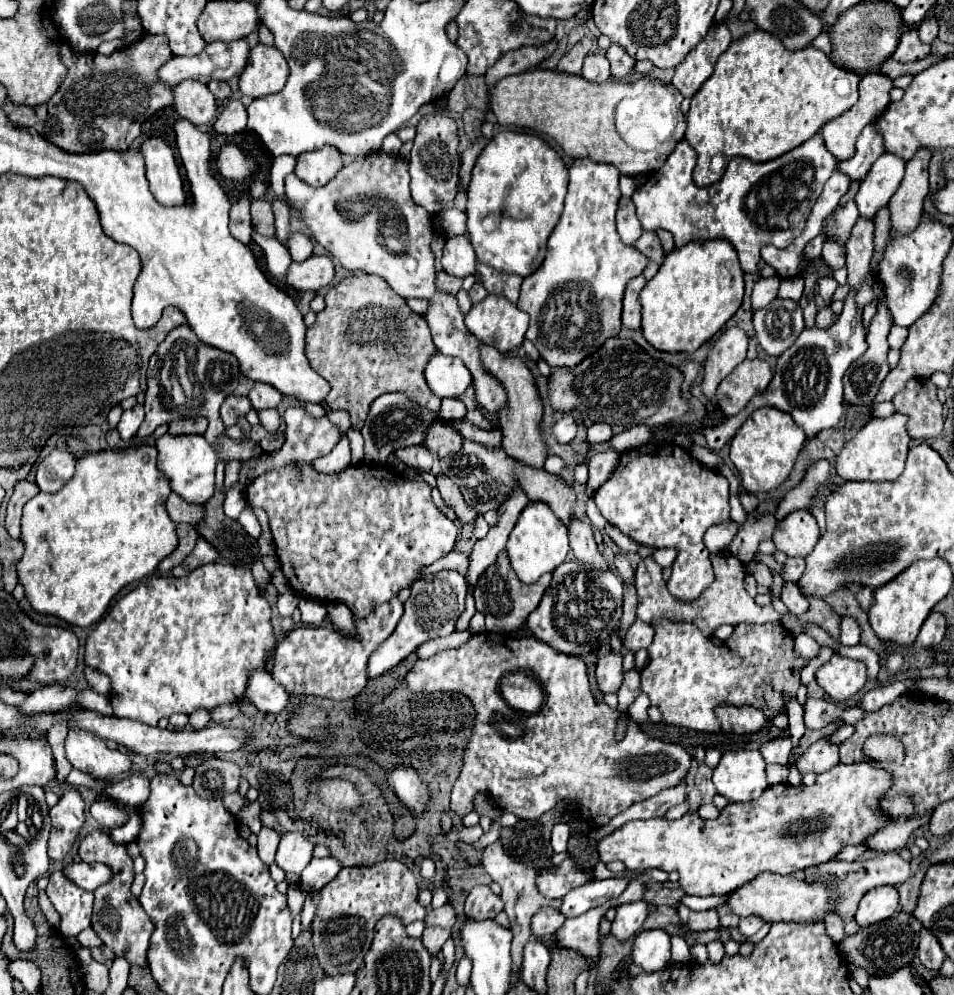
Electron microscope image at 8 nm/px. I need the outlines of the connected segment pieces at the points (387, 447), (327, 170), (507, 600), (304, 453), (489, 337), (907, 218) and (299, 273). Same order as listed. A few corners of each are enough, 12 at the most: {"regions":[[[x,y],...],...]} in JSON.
{"regions":[[[400,391],[380,395],[362,427],[364,463],[420,445],[430,421],[466,417],[458,399],[430,413]],[[326,145],[300,153],[294,173],[324,187],[342,169],[340,151]],[[506,551],[474,589],[486,631],[512,633],[538,607],[550,573],[522,583]],[[288,407],[280,451],[244,462],[239,482],[328,455],[342,431],[326,415]],[[488,295],[466,313],[478,341],[508,353],[522,345],[528,313]],[[920,149],[890,199],[892,235],[918,227],[932,151]],[[330,257],[292,261],[286,283],[296,291],[318,291],[334,279]]]}

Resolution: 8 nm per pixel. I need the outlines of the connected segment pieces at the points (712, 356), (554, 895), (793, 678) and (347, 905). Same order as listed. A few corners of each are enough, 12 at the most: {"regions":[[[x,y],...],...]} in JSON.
{"regions":[[[726,329],[706,357],[702,393],[716,405],[718,383],[746,359],[748,335]],[[572,857],[538,871],[538,891],[562,899],[570,889],[592,881],[592,873]],[[658,617],[642,693],[668,725],[720,733],[718,705],[766,727],[796,697],[794,635],[724,643]],[[400,861],[344,867],[312,919],[326,975],[356,973],[386,915],[424,919]]]}

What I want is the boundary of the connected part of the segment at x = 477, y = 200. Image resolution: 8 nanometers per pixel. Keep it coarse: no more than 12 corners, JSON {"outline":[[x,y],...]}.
{"outline":[[540,137],[478,155],[468,239],[504,273],[546,257],[568,187]]}

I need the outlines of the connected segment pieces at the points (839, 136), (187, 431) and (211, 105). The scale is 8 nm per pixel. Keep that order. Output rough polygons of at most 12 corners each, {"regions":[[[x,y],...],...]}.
{"regions":[[[882,73],[860,81],[860,99],[822,127],[826,149],[850,159],[858,133],[890,103]],[[204,417],[180,419],[168,425],[170,435],[204,435]],[[204,83],[174,87],[174,109],[194,125],[216,117],[216,99]]]}

